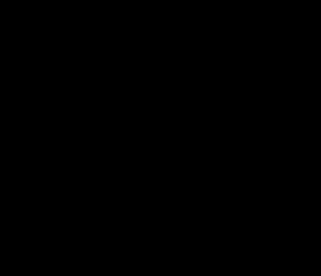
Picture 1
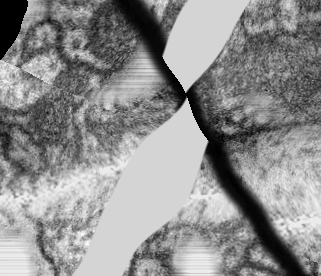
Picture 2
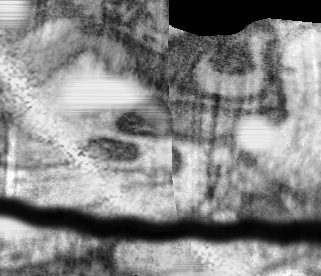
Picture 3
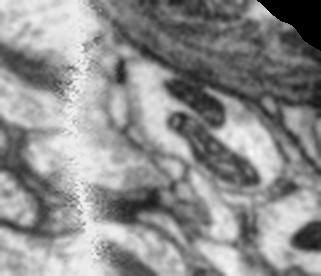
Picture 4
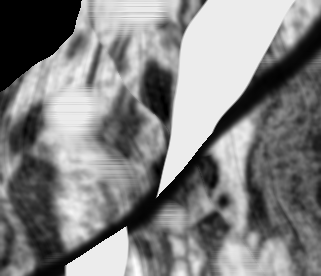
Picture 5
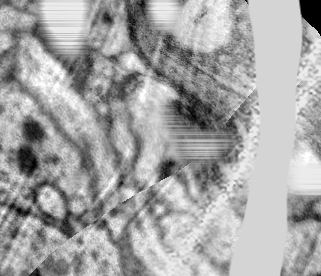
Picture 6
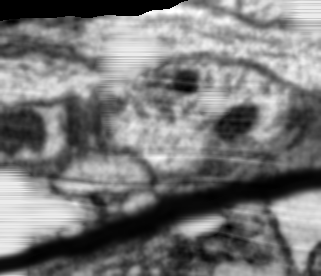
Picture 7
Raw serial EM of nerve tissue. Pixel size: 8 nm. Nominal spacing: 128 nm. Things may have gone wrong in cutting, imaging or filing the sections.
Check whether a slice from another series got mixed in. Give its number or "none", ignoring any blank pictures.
2

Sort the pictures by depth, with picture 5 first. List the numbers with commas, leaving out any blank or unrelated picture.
5, 4, 6, 3, 7

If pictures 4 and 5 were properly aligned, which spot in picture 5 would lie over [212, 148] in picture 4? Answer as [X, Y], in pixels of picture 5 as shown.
[216, 238]

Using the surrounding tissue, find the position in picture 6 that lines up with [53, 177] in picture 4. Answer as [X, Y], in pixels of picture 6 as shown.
[27, 149]

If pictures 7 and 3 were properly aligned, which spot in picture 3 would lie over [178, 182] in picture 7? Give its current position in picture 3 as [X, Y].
[167, 193]

